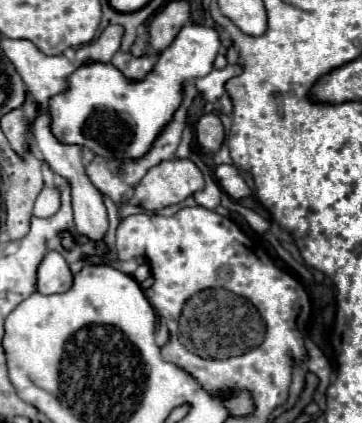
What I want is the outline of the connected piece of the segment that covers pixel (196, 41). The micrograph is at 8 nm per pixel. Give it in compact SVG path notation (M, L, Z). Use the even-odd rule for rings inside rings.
M189 23L179 31L175 41L165 51L159 53L155 67L139 81L129 79L111 63L99 63L99 61L83 63L67 79L67 89L49 99L51 133L67 145L85 147L95 157L115 157L115 161L135 161L135 157L145 157L147 149L151 149L151 141L155 141L155 137L163 133L167 121L171 121L175 109L179 109L183 101L183 83L207 75L213 69L213 61L219 49L221 49L221 41L217 29Z

